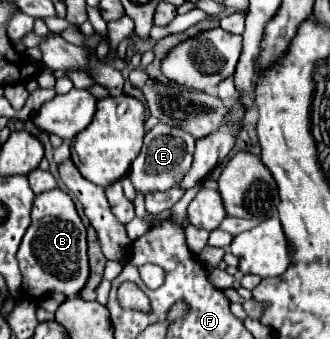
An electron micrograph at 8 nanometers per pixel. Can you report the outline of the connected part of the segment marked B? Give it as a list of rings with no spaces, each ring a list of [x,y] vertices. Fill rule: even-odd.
[[[59,188],[39,194],[31,210],[31,220],[33,222],[27,228],[17,252],[23,276],[21,290],[31,300],[39,300],[51,292],[61,292],[65,298],[77,298],[89,280],[89,258],[85,226],[71,196]]]

